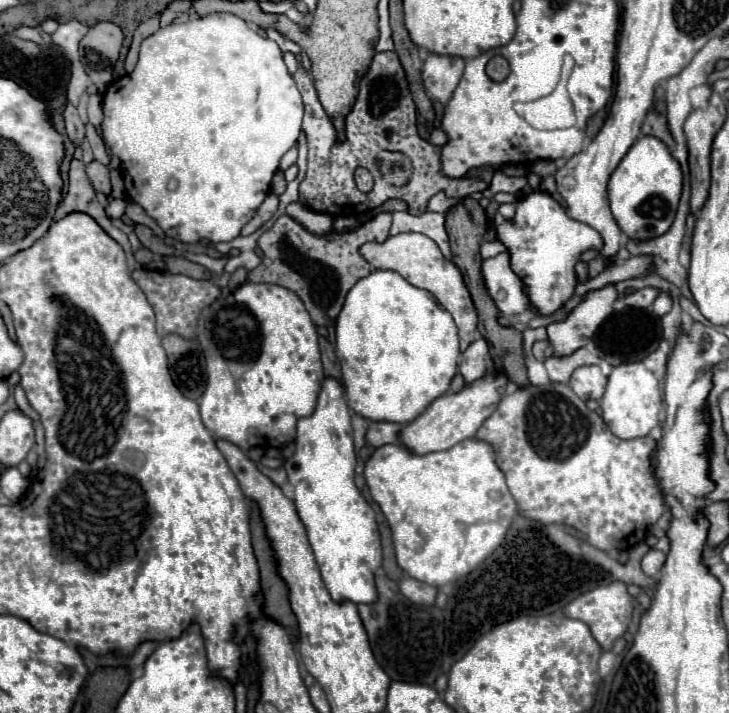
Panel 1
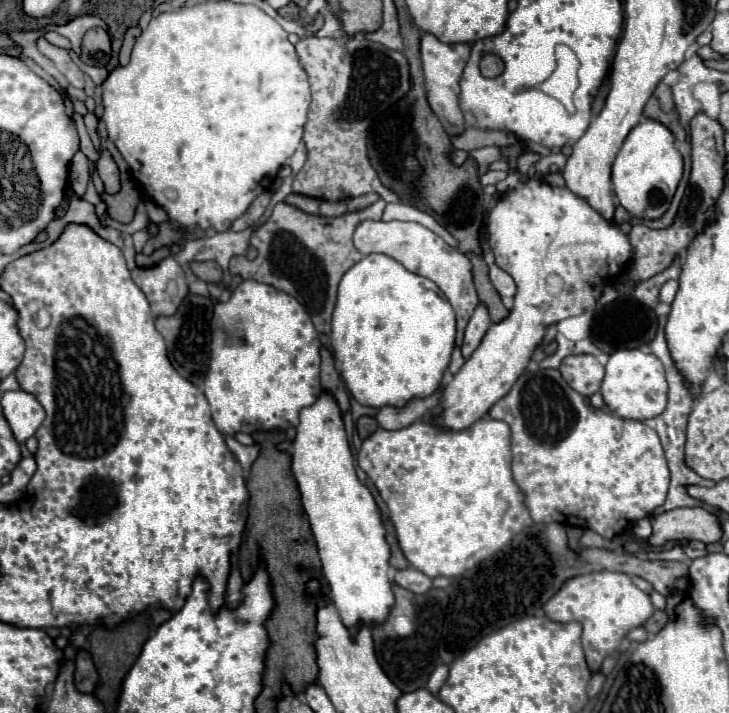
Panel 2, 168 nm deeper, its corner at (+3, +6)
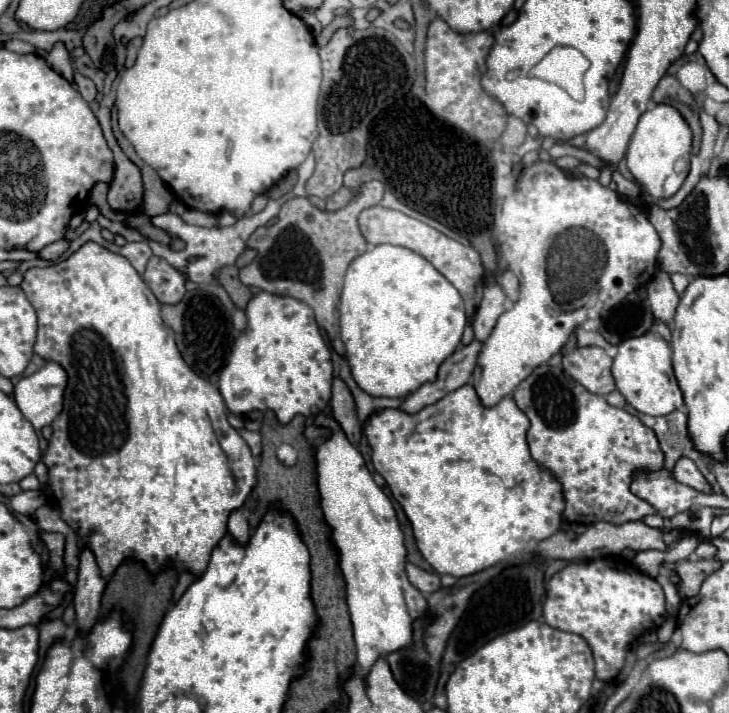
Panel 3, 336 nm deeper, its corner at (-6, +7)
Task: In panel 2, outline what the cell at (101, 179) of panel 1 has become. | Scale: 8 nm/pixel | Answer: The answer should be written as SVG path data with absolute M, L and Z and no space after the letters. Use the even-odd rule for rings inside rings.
M102 151L98 163L96 163L96 171L100 175L100 179L106 185L106 193L118 193L120 189L120 179L118 179L118 167L114 163L114 159L110 157L108 151Z

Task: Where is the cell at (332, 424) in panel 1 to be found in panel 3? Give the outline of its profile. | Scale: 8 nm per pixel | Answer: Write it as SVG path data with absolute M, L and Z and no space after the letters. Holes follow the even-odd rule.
M331 408L321 412L315 424L333 430L333 436L317 446L317 482L321 508L327 524L333 528L333 540L341 554L357 664L361 668L361 678L365 678L375 660L399 648L411 648L413 622L427 614L427 598L407 578L407 550L393 504L375 484L361 452L343 436L339 424L335 424L331 416Z

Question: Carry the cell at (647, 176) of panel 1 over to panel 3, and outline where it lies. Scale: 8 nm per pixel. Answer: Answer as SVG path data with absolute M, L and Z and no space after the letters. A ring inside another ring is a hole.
M655 104L641 114L627 148L627 168L635 180L655 198L673 196L685 182L691 158L691 128L671 104Z

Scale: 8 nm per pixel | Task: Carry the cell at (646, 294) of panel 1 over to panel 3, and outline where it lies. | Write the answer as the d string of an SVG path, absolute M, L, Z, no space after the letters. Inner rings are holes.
M661 270L651 278L651 282L647 284L647 298L649 298L653 316L657 320L663 320L665 324L673 324L675 308L677 308L681 296L675 292L667 272Z

